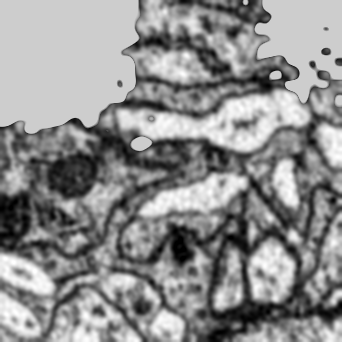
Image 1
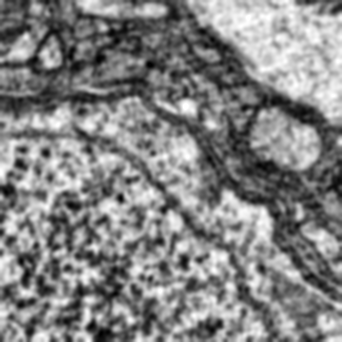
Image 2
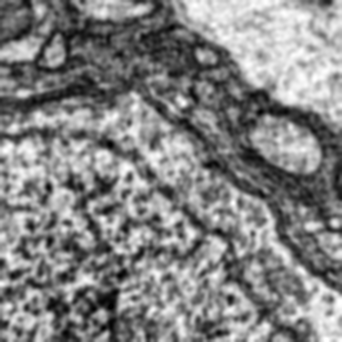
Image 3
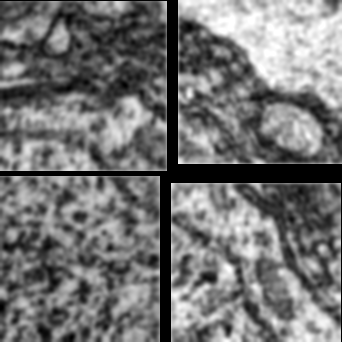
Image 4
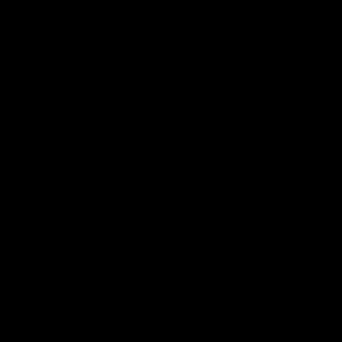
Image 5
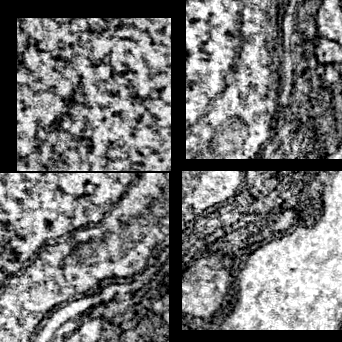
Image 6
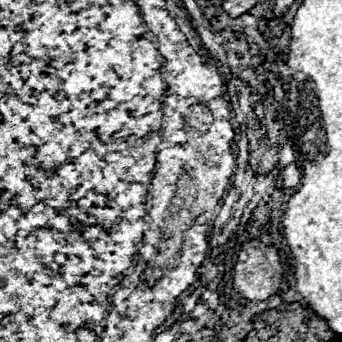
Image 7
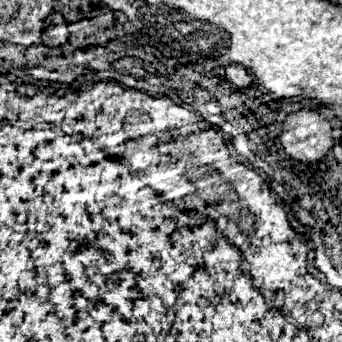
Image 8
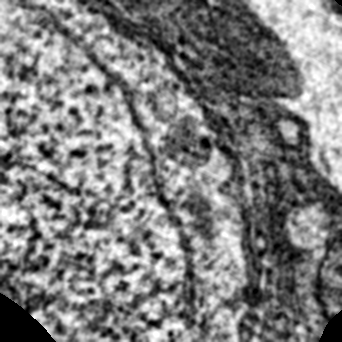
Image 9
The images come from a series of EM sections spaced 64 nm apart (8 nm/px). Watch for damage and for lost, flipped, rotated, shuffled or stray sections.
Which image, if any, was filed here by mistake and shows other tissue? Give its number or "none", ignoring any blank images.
1

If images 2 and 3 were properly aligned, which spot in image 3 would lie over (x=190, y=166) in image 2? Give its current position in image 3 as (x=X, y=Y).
(x=188, y=162)

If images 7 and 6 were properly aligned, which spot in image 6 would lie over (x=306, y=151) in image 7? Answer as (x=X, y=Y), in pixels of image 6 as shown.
(x=306, y=214)

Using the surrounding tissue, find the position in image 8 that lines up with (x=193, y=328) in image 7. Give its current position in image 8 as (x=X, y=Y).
(x=323, y=230)

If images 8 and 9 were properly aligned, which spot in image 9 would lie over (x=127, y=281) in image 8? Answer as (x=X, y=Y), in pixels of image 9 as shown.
(x=72, y=236)

